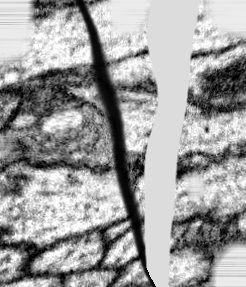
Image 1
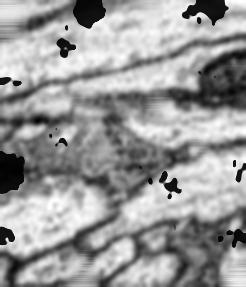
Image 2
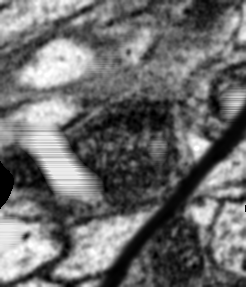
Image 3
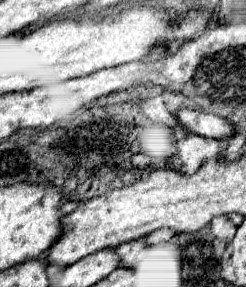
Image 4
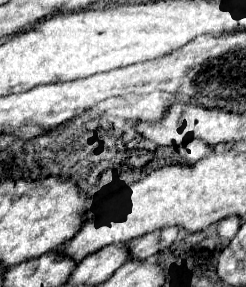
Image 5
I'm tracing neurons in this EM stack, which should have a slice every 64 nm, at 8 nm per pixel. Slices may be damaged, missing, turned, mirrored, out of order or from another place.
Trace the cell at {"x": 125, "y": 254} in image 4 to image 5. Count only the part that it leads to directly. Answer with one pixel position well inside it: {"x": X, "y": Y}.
{"x": 142, "y": 249}

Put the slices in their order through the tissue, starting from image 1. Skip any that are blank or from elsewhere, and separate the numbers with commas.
1, 2, 5, 4, 3

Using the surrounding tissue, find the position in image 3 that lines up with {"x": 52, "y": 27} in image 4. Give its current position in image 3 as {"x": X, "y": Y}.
{"x": 61, "y": 33}

